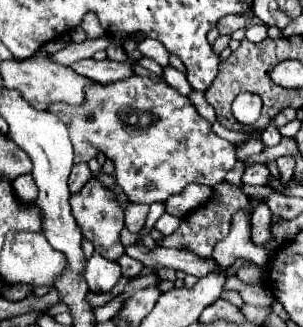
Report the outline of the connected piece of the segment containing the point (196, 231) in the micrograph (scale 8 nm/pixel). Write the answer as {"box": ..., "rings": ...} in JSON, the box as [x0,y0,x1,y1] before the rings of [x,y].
{"box":[161,182,249,258],"rings":[[[219,182],[215,188],[213,188],[213,200],[209,200],[207,204],[187,212],[183,218],[181,218],[181,224],[179,228],[165,236],[165,240],[161,242],[161,246],[173,246],[177,250],[183,250],[183,246],[189,250],[189,252],[195,252],[197,256],[201,258],[211,258],[213,256],[213,248],[217,242],[221,242],[229,228],[231,228],[231,220],[235,216],[235,212],[239,210],[249,210],[249,200],[245,196],[245,192],[241,190],[241,186],[233,186],[229,182]]]}

